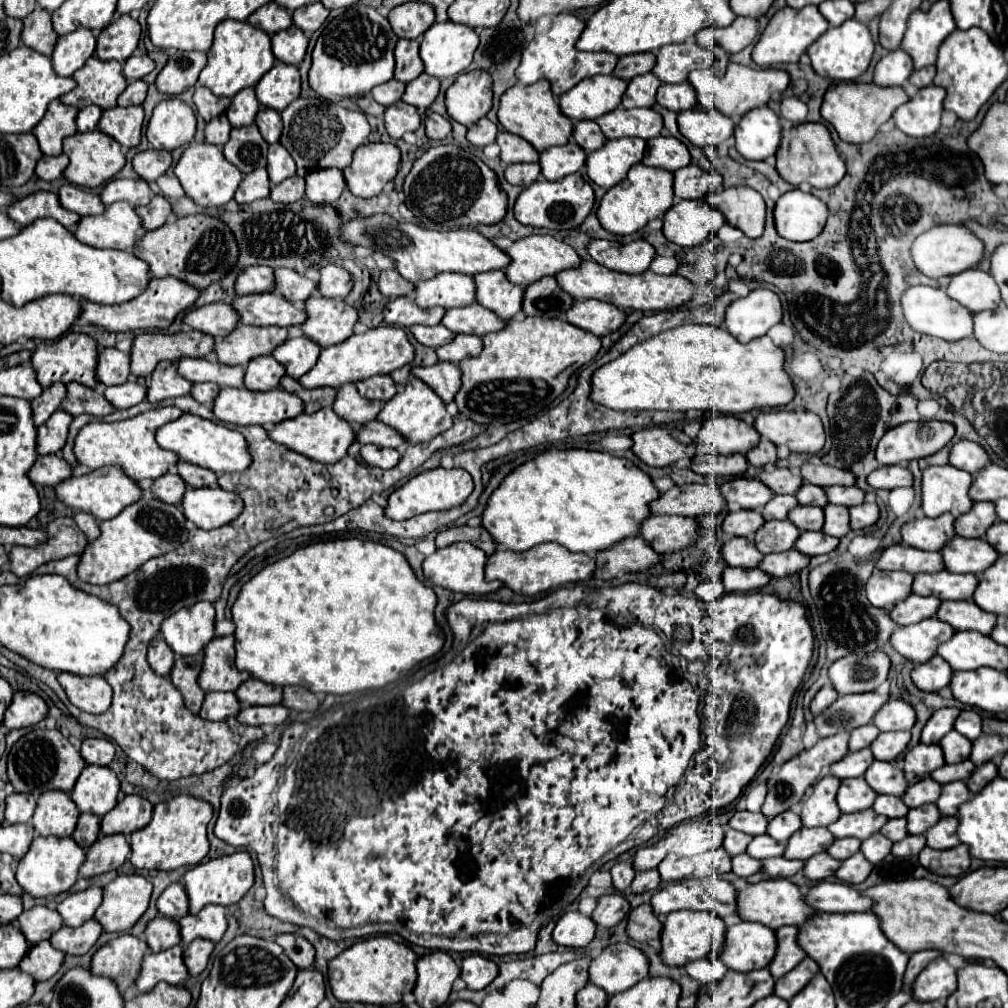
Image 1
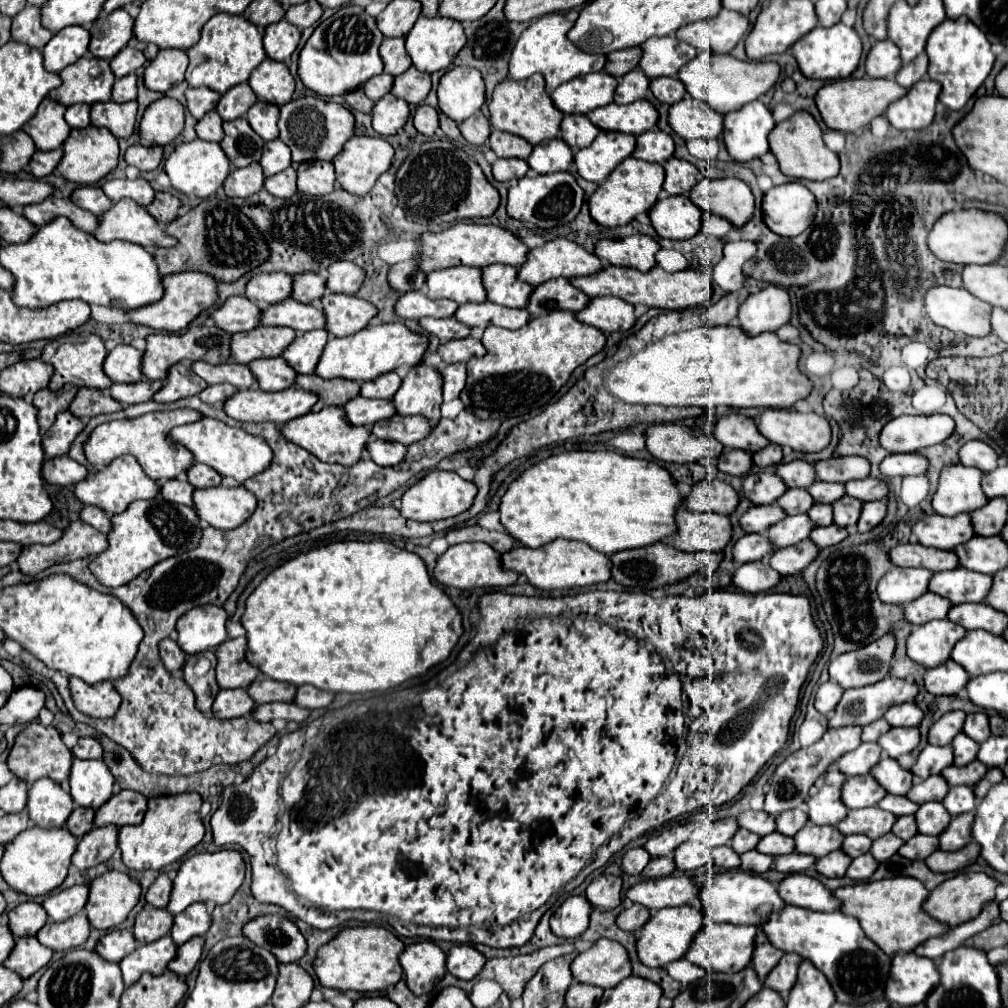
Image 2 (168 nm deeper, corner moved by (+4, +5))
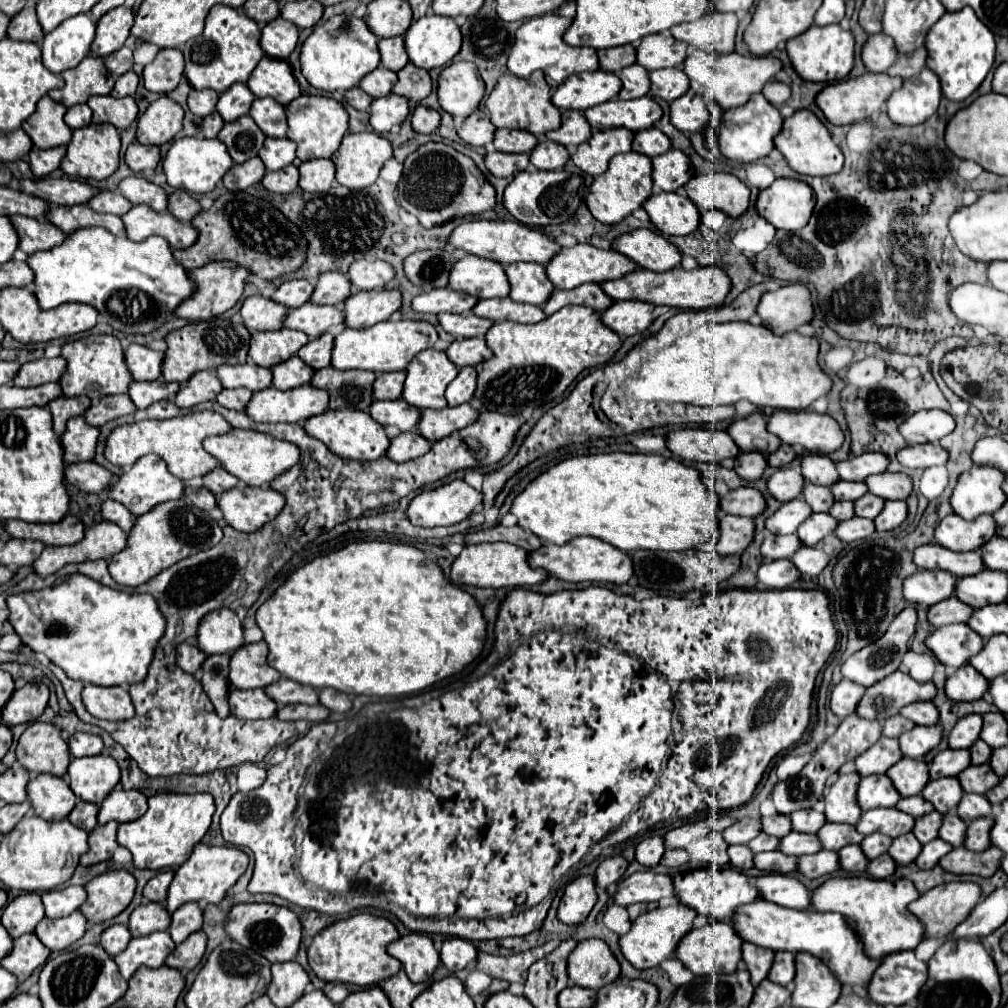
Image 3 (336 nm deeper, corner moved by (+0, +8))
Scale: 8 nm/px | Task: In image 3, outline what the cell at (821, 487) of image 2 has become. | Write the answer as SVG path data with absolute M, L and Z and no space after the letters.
M838 481L830 489L836 501L856 501L868 493L866 483L850 483L850 481Z

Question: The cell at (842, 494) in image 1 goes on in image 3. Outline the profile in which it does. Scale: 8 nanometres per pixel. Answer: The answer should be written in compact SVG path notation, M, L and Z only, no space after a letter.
M878 473L866 479L868 491L882 499L908 499L912 495L912 477L906 473Z

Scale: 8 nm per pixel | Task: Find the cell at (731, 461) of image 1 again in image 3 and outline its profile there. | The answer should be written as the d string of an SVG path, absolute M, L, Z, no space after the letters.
M758 451L752 453L740 453L740 457L734 459L734 471L744 481L758 481L766 471L766 457Z

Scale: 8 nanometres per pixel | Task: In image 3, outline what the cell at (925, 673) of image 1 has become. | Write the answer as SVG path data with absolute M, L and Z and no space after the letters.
M964 665L950 673L946 681L946 695L952 701L978 701L988 691L988 679L976 673L972 665Z

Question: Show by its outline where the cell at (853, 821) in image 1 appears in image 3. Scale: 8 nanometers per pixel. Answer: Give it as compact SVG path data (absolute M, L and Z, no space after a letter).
M872 809L862 813L860 821L856 823L856 829L862 835L884 833L888 837L900 837L904 833L910 833L912 825L914 819L908 813L902 813L898 809Z

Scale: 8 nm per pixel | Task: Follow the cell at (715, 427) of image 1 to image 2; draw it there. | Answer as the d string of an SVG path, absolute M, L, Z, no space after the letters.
M731 413L722 416L716 424L711 427L703 425L703 434L712 433L724 448L740 448L746 452L756 452L762 450L766 444L770 444L756 428L754 420L740 413Z

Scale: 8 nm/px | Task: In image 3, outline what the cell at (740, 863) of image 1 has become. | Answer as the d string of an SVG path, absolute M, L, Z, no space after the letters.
M780 851L756 853L754 867L760 871L768 871L768 873L794 873L796 871L796 857L784 855Z

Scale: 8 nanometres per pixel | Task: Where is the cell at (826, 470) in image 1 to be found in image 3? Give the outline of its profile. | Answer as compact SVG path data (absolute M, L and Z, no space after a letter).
M862 453L846 461L836 463L840 479L844 481L864 481L874 473L884 473L888 467L888 457L884 453Z

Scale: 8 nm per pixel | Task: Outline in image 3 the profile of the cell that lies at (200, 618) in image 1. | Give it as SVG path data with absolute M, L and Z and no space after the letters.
M216 609L202 619L198 627L198 647L206 655L234 653L242 645L242 621L232 609Z

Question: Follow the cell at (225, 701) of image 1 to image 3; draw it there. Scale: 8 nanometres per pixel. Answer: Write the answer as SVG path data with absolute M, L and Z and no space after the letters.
M232 689L230 711L238 719L270 719L276 715L278 705L266 697L264 689Z

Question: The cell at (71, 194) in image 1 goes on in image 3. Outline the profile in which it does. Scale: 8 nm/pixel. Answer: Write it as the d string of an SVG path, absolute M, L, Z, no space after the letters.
M102 191L96 197L90 199L88 207L92 207L98 213L112 213L112 215L124 215L128 209L132 209L132 203L126 201L118 191Z

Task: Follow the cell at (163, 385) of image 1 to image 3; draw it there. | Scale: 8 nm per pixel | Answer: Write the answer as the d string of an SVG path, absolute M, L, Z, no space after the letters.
M200 371L192 375L188 383L182 385L174 403L178 407L194 407L204 401L214 401L222 389L224 387L220 385L220 379L216 377L214 371Z

